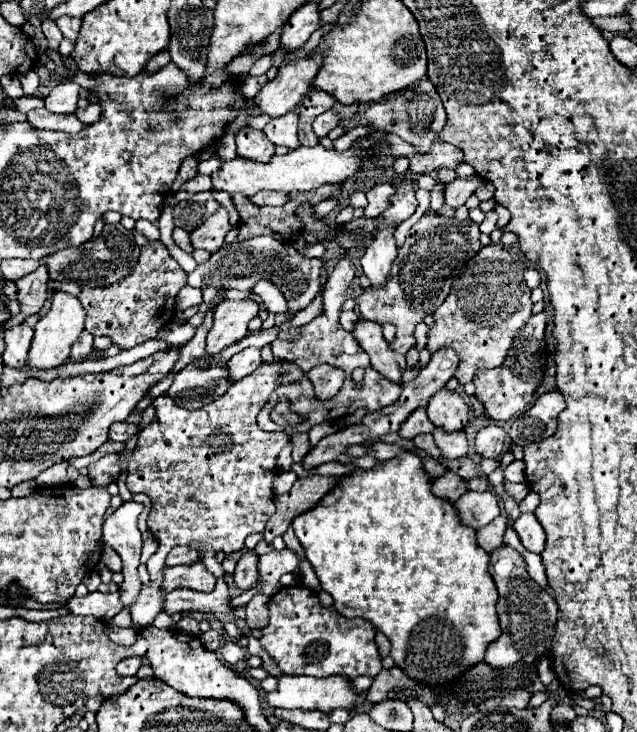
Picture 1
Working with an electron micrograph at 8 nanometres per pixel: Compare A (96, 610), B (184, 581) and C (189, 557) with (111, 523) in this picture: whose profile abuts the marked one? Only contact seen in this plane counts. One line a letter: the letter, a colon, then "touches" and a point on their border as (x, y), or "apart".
A: touches (119, 600)
B: apart
C: apart

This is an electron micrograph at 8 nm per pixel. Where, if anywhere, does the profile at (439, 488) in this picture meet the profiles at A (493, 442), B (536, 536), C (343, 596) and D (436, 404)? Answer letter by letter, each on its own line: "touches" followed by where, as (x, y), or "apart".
A: apart
B: apart
C: touches (439, 495)
D: apart

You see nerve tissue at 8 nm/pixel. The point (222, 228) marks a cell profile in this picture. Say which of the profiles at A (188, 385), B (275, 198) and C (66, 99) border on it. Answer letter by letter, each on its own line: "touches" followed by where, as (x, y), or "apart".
A: apart
B: apart
C: apart

